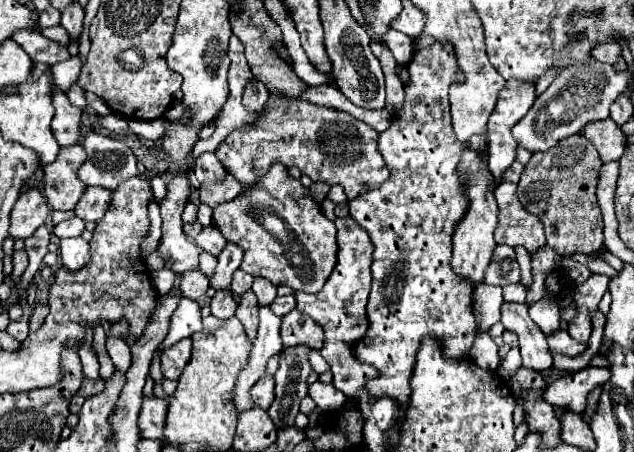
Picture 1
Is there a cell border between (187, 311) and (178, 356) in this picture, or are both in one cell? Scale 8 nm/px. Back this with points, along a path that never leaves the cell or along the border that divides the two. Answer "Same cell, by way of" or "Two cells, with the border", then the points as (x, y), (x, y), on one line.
Two cells, with the border (161, 351), (164, 351), (166, 348), (171, 348), (174, 344), (180, 342), (180, 340), (191, 338)

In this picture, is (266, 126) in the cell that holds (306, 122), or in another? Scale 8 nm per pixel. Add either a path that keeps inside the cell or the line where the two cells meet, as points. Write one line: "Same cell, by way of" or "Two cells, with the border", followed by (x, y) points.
Same cell, by way of (286, 131)

